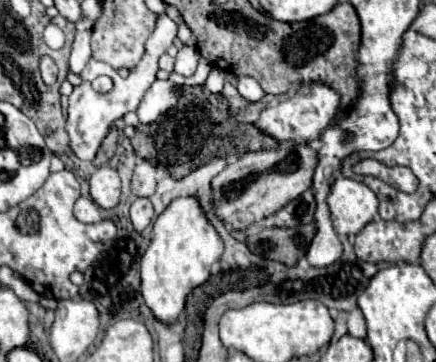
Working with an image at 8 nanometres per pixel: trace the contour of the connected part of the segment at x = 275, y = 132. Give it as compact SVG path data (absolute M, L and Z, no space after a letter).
M314 81L314 83L302 85L294 97L274 107L266 107L260 113L260 119L256 121L256 125L278 141L308 141L318 137L332 123L338 107L340 107L340 93L324 83Z

